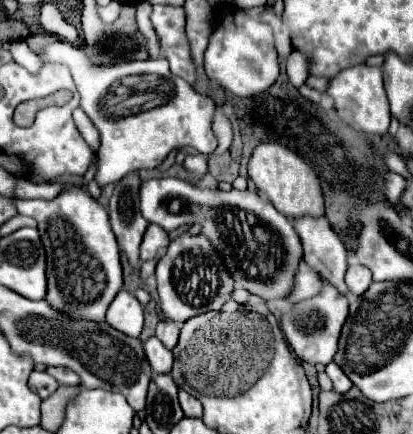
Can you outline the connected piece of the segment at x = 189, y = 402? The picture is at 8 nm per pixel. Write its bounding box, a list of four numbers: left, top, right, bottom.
[180,390,202,418]

